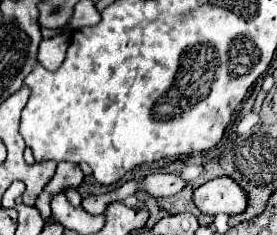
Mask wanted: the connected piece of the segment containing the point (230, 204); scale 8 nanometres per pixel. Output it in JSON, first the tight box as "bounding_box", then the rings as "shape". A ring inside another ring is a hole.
{"bounding_box":[193,177,247,215],"shape":[[[217,177],[193,191],[193,203],[207,215],[239,215],[247,207],[247,195],[231,177]]]}

